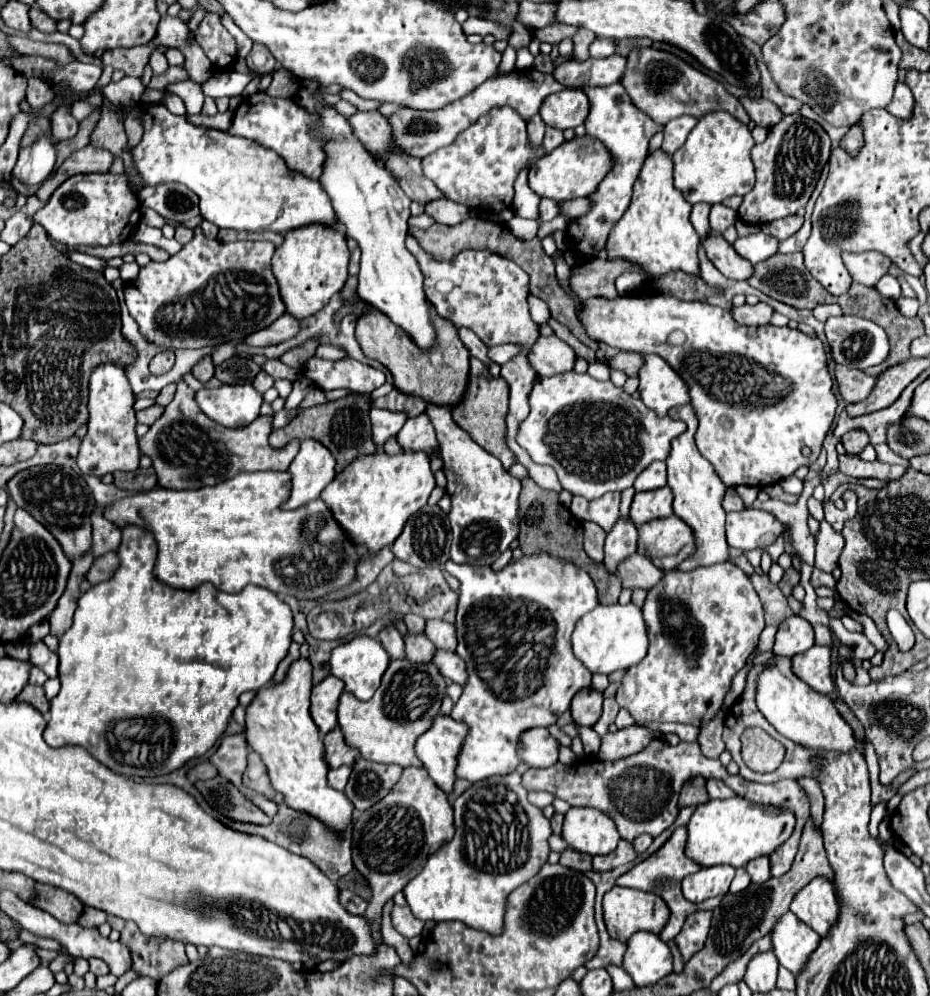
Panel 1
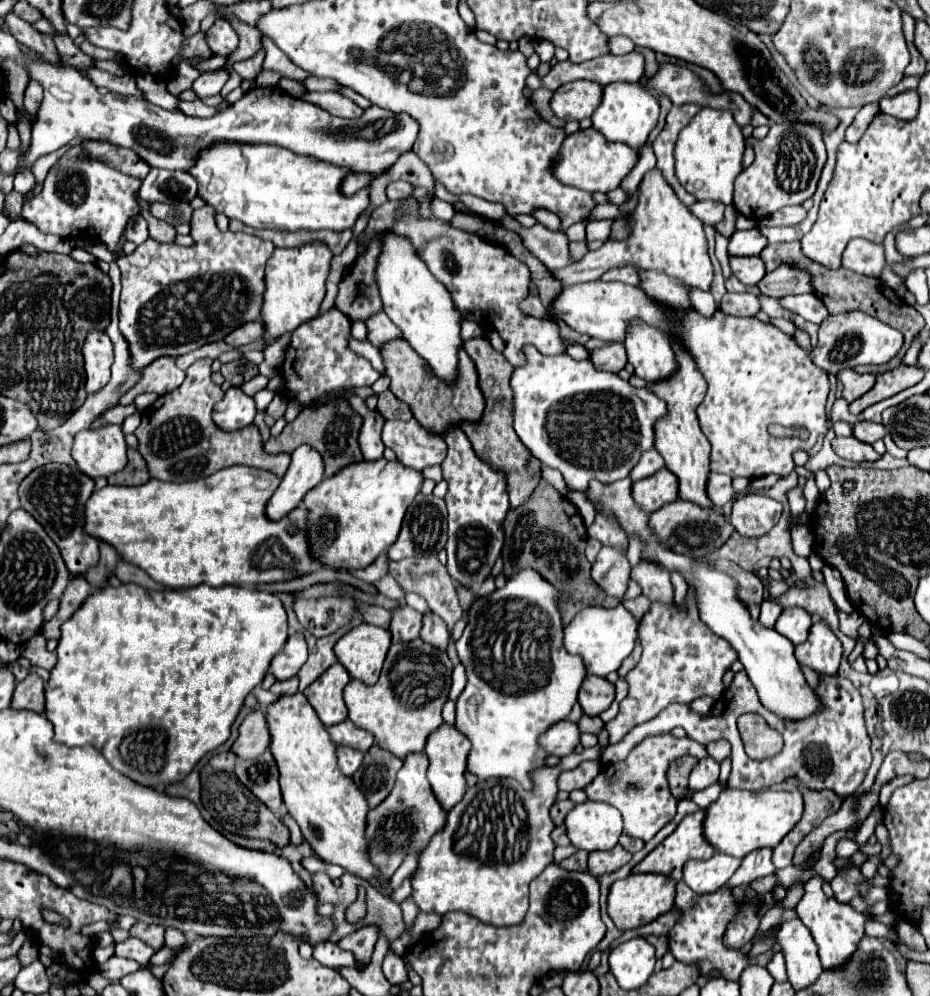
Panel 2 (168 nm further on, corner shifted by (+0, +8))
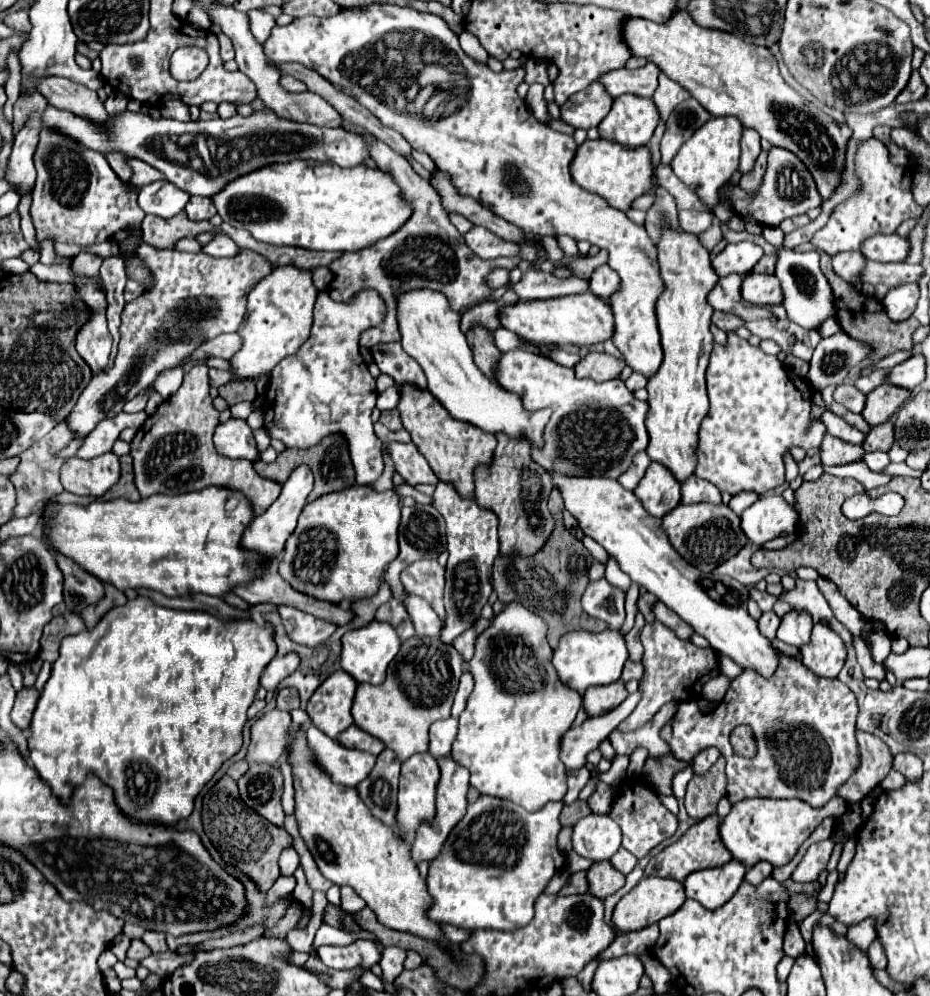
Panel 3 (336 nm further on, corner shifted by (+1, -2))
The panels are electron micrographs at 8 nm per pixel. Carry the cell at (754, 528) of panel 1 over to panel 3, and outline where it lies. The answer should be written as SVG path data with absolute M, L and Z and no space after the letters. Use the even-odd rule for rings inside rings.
M780 495L760 497L740 515L742 531L752 543L764 545L770 539L794 533L798 525L796 515L798 513L794 511L794 507L788 505Z

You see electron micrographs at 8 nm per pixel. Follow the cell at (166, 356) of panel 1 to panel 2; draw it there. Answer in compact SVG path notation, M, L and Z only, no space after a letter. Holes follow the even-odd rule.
M161 357L161 359L155 359L155 363L149 363L147 369L143 369L143 379L141 383L137 383L131 393L125 393L119 403L121 405L127 405L127 403L133 403L133 399L139 395L139 393L147 393L147 391L153 391L157 395L165 395L169 391L173 391L181 381L185 379L185 371L177 369L175 367L175 359L173 357Z

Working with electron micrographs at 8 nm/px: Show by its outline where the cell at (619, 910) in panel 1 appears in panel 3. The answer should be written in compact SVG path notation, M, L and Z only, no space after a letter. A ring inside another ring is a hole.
M644 877L628 895L624 895L612 915L612 921L622 929L622 931L638 931L650 923L656 923L672 913L676 913L682 903L686 901L684 885L674 881L674 879L660 879L660 877Z

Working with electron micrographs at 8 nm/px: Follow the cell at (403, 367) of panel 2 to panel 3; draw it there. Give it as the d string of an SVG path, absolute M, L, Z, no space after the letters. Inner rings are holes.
M414 385L400 387L400 403L398 411L402 413L404 429L412 435L412 443L418 447L418 451L426 457L432 471L440 481L452 483L460 497L474 497L474 469L478 465L490 465L494 449L496 449L496 437L490 433L480 431L478 427L456 421L442 409L442 405L434 399L432 393L424 393Z

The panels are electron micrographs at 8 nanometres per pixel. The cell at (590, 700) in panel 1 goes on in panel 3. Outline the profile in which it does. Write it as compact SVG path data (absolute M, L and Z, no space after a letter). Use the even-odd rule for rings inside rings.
M618 679L614 685L588 689L584 695L584 709L590 717L596 717L596 715L616 709L626 697L628 697L628 691L624 687L624 681Z

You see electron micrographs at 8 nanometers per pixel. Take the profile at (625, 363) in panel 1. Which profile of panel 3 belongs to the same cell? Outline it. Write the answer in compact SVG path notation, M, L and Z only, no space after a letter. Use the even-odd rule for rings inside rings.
M588 353L584 359L578 361L578 365L574 365L574 373L576 377L590 377L594 381L608 381L620 375L620 371L624 369L624 361L606 355L606 353Z

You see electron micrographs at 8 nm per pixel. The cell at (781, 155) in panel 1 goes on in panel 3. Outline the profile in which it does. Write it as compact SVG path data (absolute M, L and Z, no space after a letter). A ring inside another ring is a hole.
M780 147L770 149L768 169L764 173L764 183L754 197L750 197L740 187L726 189L726 197L732 205L732 209L736 211L736 215L740 215L740 217L752 215L760 225L768 225L768 227L778 227L784 219L794 217L794 215L802 215L808 209L822 205L822 199L818 195L818 189L816 189L816 183L814 183L810 171L802 165L802 161L794 153L780 149Z

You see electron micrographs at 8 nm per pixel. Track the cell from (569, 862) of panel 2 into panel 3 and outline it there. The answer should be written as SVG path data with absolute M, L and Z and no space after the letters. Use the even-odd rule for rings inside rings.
M580 871L580 873L572 873L568 883L562 887L560 895L580 895L580 893L586 893L588 891L588 881L586 881L586 873Z

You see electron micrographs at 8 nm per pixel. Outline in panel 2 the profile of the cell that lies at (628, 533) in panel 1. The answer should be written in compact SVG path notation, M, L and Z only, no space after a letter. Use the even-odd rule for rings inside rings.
M603 547L591 569L593 581L603 587L607 595L617 597L619 601L627 589L629 573L631 565L627 561L625 551L615 551L615 547Z

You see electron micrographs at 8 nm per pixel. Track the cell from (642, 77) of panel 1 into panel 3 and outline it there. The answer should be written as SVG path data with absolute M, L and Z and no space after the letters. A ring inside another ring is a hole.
M748 129L742 133L742 157L740 157L740 167L738 171L744 175L744 173L750 173L754 169L754 163L760 155L760 137L756 131Z

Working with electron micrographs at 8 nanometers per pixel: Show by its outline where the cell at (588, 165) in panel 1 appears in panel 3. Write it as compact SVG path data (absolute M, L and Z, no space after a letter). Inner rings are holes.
M606 139L584 141L576 151L576 157L570 165L570 173L580 187L602 195L610 207L620 209L624 213L632 207L634 199L654 189L654 167L648 147L630 149Z

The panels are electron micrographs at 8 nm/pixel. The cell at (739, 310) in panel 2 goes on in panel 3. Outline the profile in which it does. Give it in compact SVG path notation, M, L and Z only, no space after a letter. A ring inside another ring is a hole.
M714 313L712 315L712 325L716 325L718 329L722 329L722 331L736 331L738 327L742 327L744 325L744 321L740 319L740 317L736 317L736 315L730 315L730 313Z

